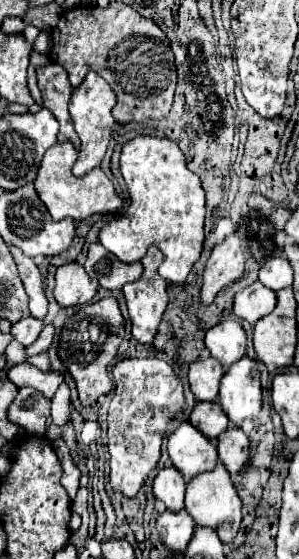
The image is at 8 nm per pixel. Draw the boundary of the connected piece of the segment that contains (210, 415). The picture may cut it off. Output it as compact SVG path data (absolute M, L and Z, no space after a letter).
M214 399L214 403L198 401L190 413L190 423L198 427L198 431L202 431L212 441L216 441L216 437L228 427L226 413L222 411L222 405L218 403L218 399Z

